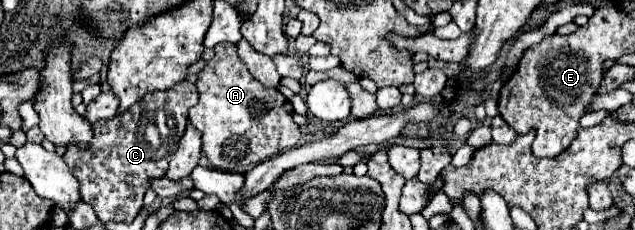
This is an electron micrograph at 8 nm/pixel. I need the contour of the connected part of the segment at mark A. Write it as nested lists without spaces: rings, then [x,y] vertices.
[[[219,43],[213,59],[197,75],[199,103],[191,107],[189,121],[203,133],[203,153],[211,167],[231,173],[247,173],[257,163],[295,147],[301,129],[293,123],[293,107],[275,87],[265,87],[251,77],[237,57],[233,43]]]

